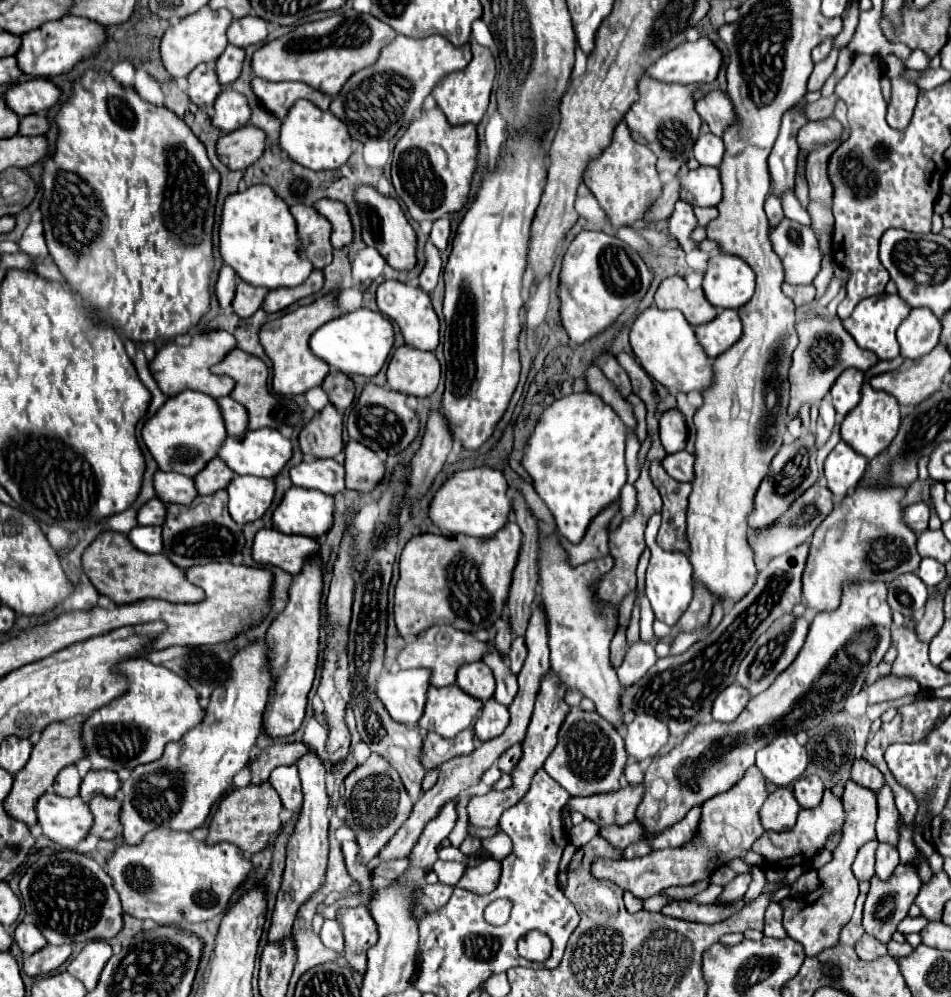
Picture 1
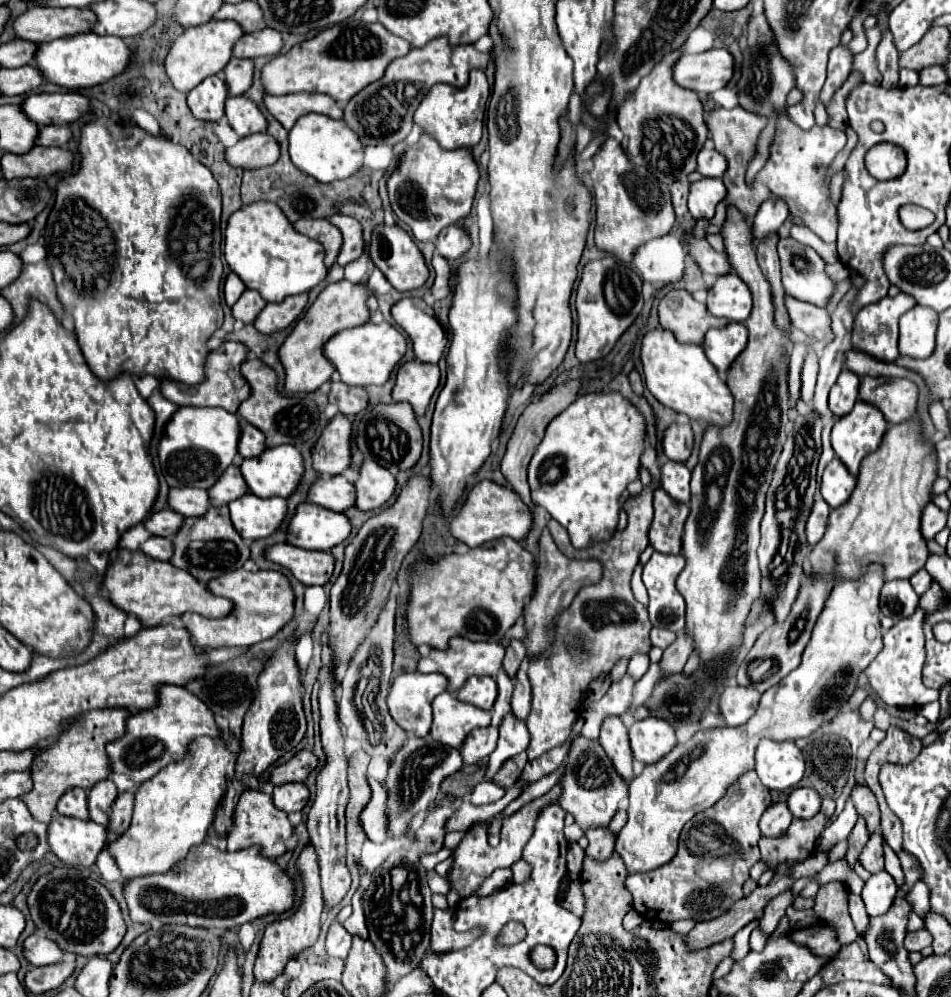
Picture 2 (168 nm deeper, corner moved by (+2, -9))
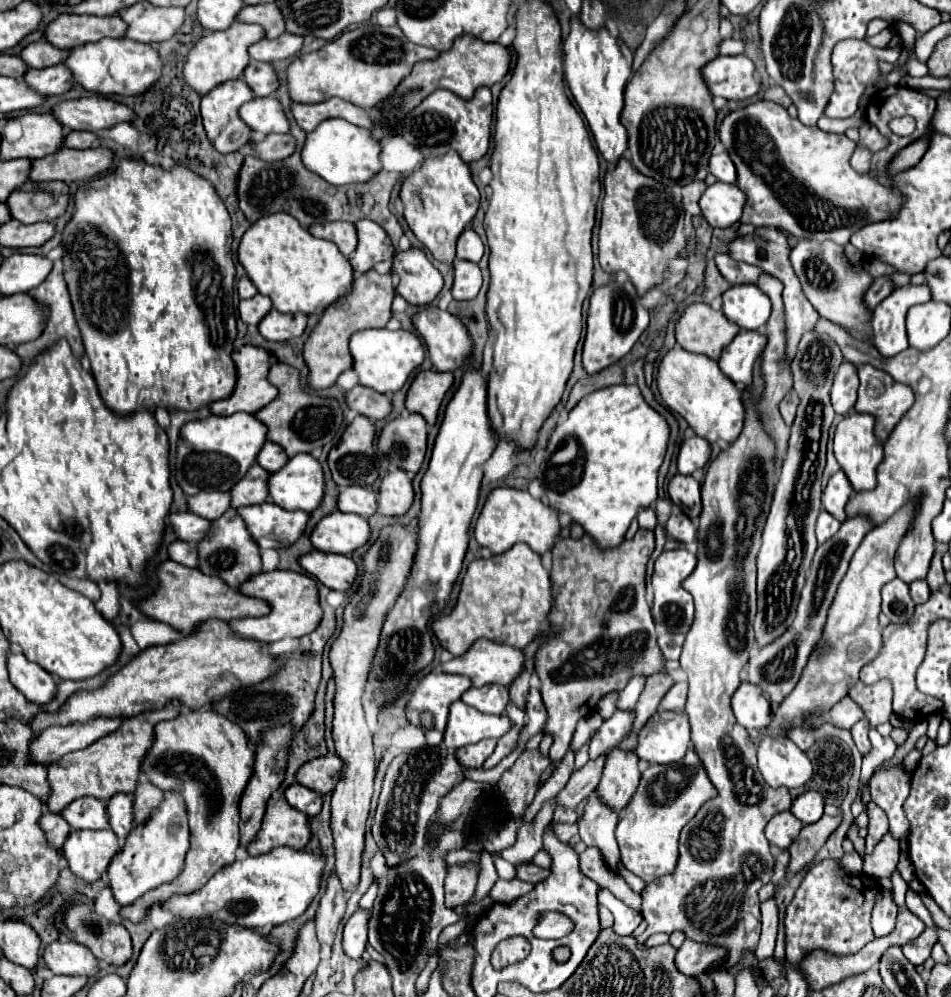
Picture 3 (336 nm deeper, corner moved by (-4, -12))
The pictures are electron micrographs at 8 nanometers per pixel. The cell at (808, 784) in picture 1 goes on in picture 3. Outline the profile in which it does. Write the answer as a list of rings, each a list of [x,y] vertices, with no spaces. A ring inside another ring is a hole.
[[[806,790],[806,792],[802,792],[802,794],[792,802],[790,812],[792,812],[798,820],[802,820],[804,824],[818,822],[820,816],[824,814],[824,798],[822,798],[820,792]]]

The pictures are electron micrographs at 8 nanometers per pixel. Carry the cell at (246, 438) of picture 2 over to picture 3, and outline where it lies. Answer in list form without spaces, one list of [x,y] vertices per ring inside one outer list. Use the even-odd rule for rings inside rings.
[[[270,440],[264,442],[264,446],[262,446],[262,450],[260,450],[258,458],[256,458],[256,462],[258,462],[264,470],[268,470],[268,472],[276,472],[278,468],[284,466],[286,460],[288,460],[286,452],[284,452],[278,444],[274,444],[274,442],[270,442]]]

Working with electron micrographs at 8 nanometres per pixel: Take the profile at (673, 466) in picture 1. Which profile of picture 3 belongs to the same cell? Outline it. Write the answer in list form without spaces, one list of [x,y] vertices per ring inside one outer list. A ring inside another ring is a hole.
[[[676,474],[668,484],[668,494],[684,514],[696,518],[700,514],[700,484],[692,476]]]

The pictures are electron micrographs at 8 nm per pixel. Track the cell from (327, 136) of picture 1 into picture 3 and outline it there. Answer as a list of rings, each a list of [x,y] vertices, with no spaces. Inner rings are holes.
[[[330,118],[316,126],[316,130],[306,134],[306,142],[302,148],[302,162],[304,166],[324,178],[334,186],[356,184],[370,180],[382,166],[378,160],[380,144],[368,136],[368,130],[358,128],[346,120]]]

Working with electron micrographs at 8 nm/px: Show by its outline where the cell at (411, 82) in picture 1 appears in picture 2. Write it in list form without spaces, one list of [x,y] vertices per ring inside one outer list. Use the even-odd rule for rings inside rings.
[[[438,37],[420,49],[410,49],[410,53],[402,59],[392,61],[380,81],[370,83],[348,101],[348,105],[344,107],[344,121],[364,145],[396,145],[410,133],[414,125],[414,109],[420,105],[422,97],[430,91],[432,85],[448,83],[454,87],[464,87],[468,73],[472,69],[484,71],[488,61],[490,53],[482,53],[474,45],[450,47],[448,37]]]

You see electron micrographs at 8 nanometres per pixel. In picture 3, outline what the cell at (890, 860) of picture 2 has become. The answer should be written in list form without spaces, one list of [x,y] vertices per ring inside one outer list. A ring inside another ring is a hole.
[[[908,890],[908,894],[906,894],[906,906],[908,906],[908,910],[912,910],[922,922],[926,922],[926,926],[934,926],[934,920],[930,918],[930,912],[926,910],[926,906],[922,904],[922,900],[920,900],[920,894],[918,892],[914,892],[914,890]]]

